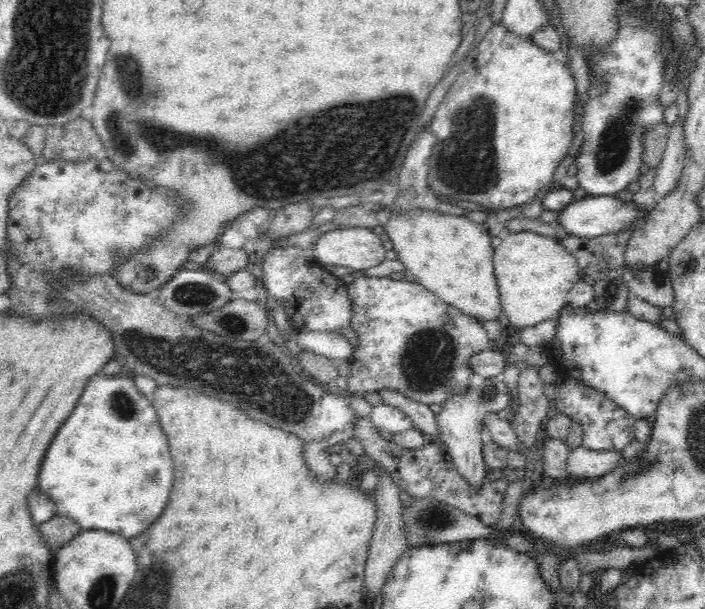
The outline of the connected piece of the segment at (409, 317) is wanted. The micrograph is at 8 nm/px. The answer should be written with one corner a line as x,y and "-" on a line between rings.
360,276
347,286
354,311
351,328
358,333
359,342
358,348
353,350
350,361
352,370
347,378
350,394
360,396
388,387
416,402
430,405
441,404
451,395
469,388
468,376
474,372
469,366
469,358
490,348
490,339
482,323
466,316
462,310
444,302
414,281

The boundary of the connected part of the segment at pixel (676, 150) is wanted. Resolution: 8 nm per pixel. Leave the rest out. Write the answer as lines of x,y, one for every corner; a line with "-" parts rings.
678,118
668,128
666,146
660,164
656,168
657,173
653,182
654,204
670,194
676,188
678,180
683,176
686,154
683,124
684,122

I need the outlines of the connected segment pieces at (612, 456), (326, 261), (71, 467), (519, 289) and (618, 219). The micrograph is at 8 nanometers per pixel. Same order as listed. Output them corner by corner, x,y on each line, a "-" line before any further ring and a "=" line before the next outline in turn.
580,446
568,455
567,469
577,480
593,479
620,464
619,458
620,453
594,451
=
337,225
313,242
311,254
324,268
335,265
355,272
381,264
385,252
374,230
=
98,372
90,376
70,418
50,442
37,486
55,502
57,514
73,518
82,531
102,530
130,540
144,532
170,500
172,464
168,437
151,397
142,395
130,377
=
532,231
510,233
501,238
501,244
493,253
493,268
498,286
498,299
504,315
504,323
519,329
536,326
544,320
552,320
563,310
568,292
579,282
579,269
574,255
570,255
562,243
=
615,195
590,196
571,202
565,209
560,210
557,221
566,232
580,238
594,238
623,231
640,228
649,217
651,210
643,210
634,201
622,201

